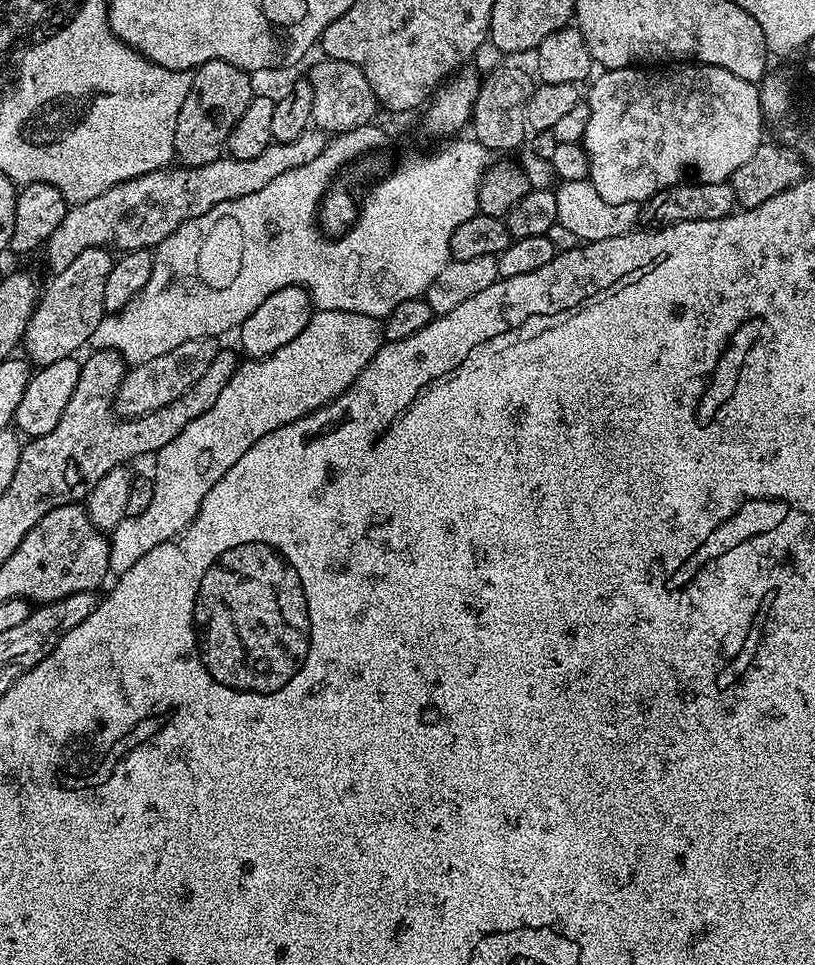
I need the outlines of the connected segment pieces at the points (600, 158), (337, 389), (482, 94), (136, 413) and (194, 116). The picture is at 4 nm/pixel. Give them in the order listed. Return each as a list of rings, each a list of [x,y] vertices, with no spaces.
[[[680,62],[675,66],[656,66],[653,68],[656,68],[653,72],[647,72],[649,69],[644,66],[610,68],[601,71],[599,73],[601,76],[598,77],[599,75],[597,75],[591,81],[591,84],[593,83],[592,89],[586,92],[588,117],[586,118],[586,130],[582,143],[584,151],[588,154],[588,179],[592,181],[598,194],[602,194],[602,198],[606,198],[606,202],[611,204],[621,204],[622,202],[640,204],[654,194],[658,194],[662,189],[672,188],[674,185],[687,180],[698,184],[731,181],[734,170],[738,170],[738,166],[743,166],[754,155],[754,150],[758,150],[758,146],[765,143],[766,140],[766,136],[764,136],[766,117],[760,101],[760,89],[756,84],[746,82],[746,78],[738,78],[738,74],[730,74],[730,70],[709,64]]]
[[[326,310],[325,312],[313,311],[310,322],[306,322],[306,330],[286,342],[286,346],[274,350],[274,354],[263,356],[261,360],[245,359],[237,367],[233,376],[222,386],[222,394],[218,394],[214,406],[202,414],[202,418],[194,418],[174,442],[166,442],[160,452],[155,453],[156,472],[152,476],[154,494],[142,514],[137,517],[125,516],[122,522],[110,534],[108,549],[110,550],[110,569],[119,574],[130,570],[142,554],[150,554],[154,546],[162,546],[162,542],[175,540],[180,533],[187,530],[192,521],[196,519],[202,498],[210,494],[210,486],[258,442],[266,434],[270,434],[275,428],[286,426],[298,418],[307,416],[309,412],[317,412],[325,404],[330,403],[341,396],[362,374],[362,370],[378,354],[381,344],[385,343],[384,329],[381,321],[375,316],[358,314],[357,312],[343,312],[342,310]]]
[[[496,68],[481,79],[478,98],[472,107],[470,132],[489,153],[508,152],[511,148],[521,147],[519,144],[523,142],[524,132],[528,128],[526,102],[530,102],[534,87],[533,73],[528,72],[520,68]]]
[[[207,336],[194,339],[191,342],[182,342],[175,350],[170,350],[161,357],[150,358],[147,362],[133,365],[126,373],[116,392],[117,413],[125,419],[142,417],[180,397],[186,389],[198,382],[207,367],[214,362],[220,351],[219,339]]]
[[[211,60],[201,64],[191,73],[191,77],[192,89],[190,94],[186,94],[186,102],[182,102],[182,110],[178,110],[174,144],[175,159],[183,167],[197,168],[225,155],[230,130],[234,130],[238,118],[242,118],[246,106],[250,106],[254,89],[252,89],[253,77],[244,69],[225,60]]]

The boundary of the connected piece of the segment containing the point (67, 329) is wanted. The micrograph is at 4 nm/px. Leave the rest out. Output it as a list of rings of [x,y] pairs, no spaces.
[[[107,247],[82,250],[66,270],[55,273],[53,280],[43,285],[22,341],[23,355],[33,365],[43,366],[58,362],[58,358],[76,356],[79,348],[91,341],[98,322],[106,315],[106,278],[110,278],[113,259]]]

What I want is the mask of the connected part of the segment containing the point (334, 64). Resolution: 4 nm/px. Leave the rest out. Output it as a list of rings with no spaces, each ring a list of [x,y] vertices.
[[[320,58],[320,61],[313,66],[312,73],[307,73],[306,79],[312,86],[312,124],[317,129],[328,134],[339,134],[353,132],[356,128],[363,128],[373,123],[373,116],[378,111],[378,101],[374,90],[367,81],[366,74],[362,70],[358,70],[358,66],[341,60]]]

